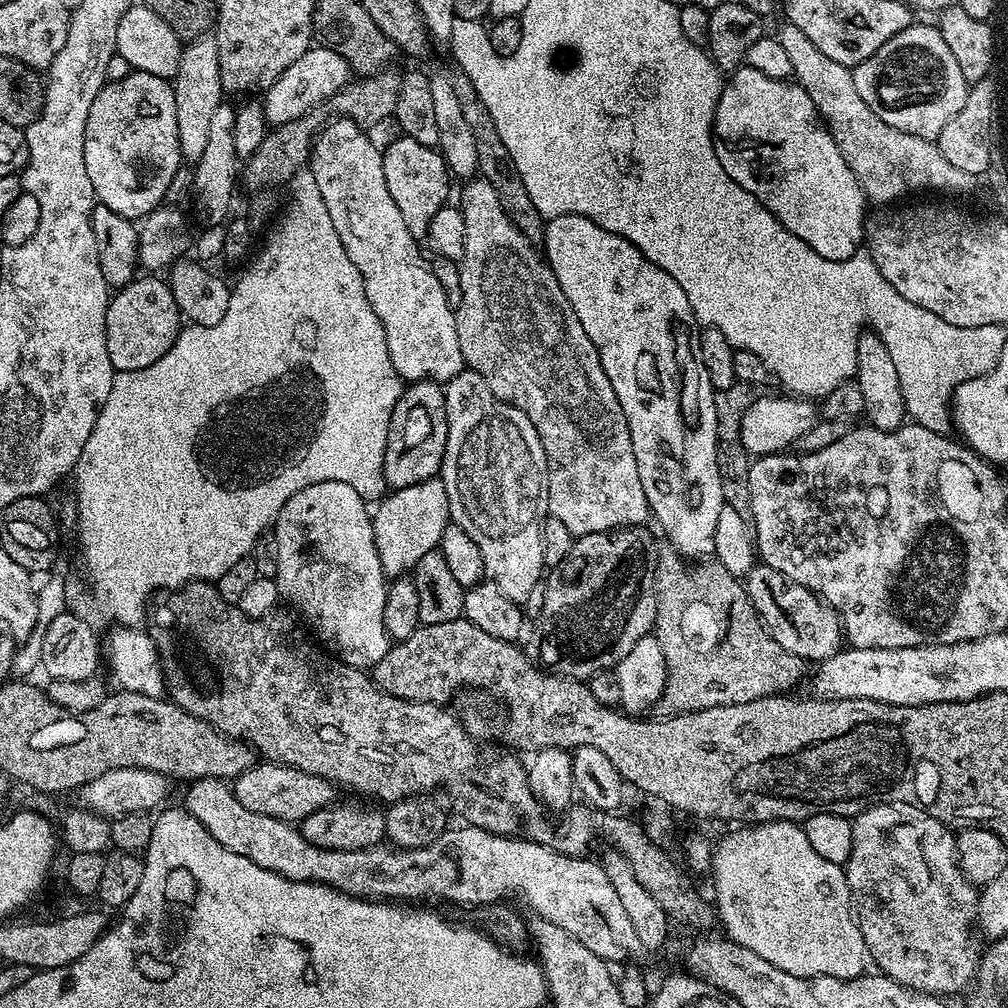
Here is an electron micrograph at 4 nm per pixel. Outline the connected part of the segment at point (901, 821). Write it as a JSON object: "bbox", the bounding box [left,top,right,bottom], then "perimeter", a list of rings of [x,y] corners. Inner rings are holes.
{"bbox":[843,804,982,998],"perimeter":[[[874,804],[864,809],[851,821],[852,826],[852,849],[848,855],[848,863],[843,865],[844,876],[848,879],[848,889],[852,891],[852,903],[854,905],[855,915],[858,917],[858,923],[860,926],[860,933],[864,939],[864,947],[866,949],[867,955],[877,964],[879,971],[883,975],[889,976],[894,982],[900,984],[903,988],[910,988],[913,992],[922,992],[925,994],[931,994],[939,998],[952,998],[955,992],[960,992],[964,987],[971,985],[976,979],[977,968],[980,964],[982,948],[972,941],[972,919],[975,921],[978,916],[978,888],[977,885],[970,883],[970,881],[964,877],[962,870],[960,869],[960,863],[956,861],[956,838],[955,835],[950,831],[949,825],[943,824],[942,821],[936,820],[932,816],[928,816],[925,812],[920,811],[919,808],[910,808],[903,804]]]}

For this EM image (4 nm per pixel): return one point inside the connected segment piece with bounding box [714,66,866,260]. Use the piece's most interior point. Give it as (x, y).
(799, 174)

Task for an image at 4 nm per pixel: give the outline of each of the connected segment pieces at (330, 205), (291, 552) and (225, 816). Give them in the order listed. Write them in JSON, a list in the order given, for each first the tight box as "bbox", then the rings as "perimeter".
[{"bbox":[310,118,466,382],"perimeter":[[[332,118],[328,123],[316,133],[315,140],[312,141],[312,154],[310,157],[310,170],[314,174],[314,182],[318,182],[318,191],[322,193],[322,202],[326,202],[326,210],[330,210],[330,222],[334,222],[334,230],[338,230],[338,238],[342,238],[342,246],[346,250],[346,254],[350,258],[350,262],[354,262],[354,266],[358,266],[358,274],[362,274],[362,282],[366,286],[366,298],[370,298],[370,306],[374,310],[374,314],[378,314],[378,322],[382,322],[382,330],[384,331],[384,347],[390,350],[390,362],[392,363],[392,371],[400,375],[401,381],[411,382],[413,380],[435,380],[437,382],[447,382],[453,380],[457,374],[465,371],[466,365],[462,358],[462,352],[458,346],[458,330],[456,329],[456,313],[454,306],[446,298],[446,294],[442,290],[442,282],[438,282],[438,278],[430,267],[429,261],[424,260],[424,256],[420,253],[417,237],[410,234],[410,230],[406,230],[406,222],[402,222],[402,213],[398,211],[398,206],[394,206],[394,198],[390,198],[390,189],[386,187],[386,174],[384,173],[384,153],[376,144],[367,136],[365,129],[357,124],[355,120],[347,118]]]},{"bbox":[272,480,390,670],"perimeter":[[[337,480],[312,483],[310,486],[301,487],[297,494],[292,495],[287,500],[272,528],[272,535],[274,534],[276,540],[276,572],[274,572],[274,579],[281,599],[283,601],[288,600],[294,607],[300,610],[315,634],[320,638],[321,641],[319,640],[319,643],[325,649],[328,649],[337,659],[343,661],[344,664],[361,670],[370,670],[373,668],[375,664],[384,658],[390,647],[390,637],[384,622],[388,578],[380,558],[377,543],[378,536],[374,531],[373,517],[370,510],[367,510],[366,507],[368,507],[367,501],[354,490],[350,483],[338,482]]]},{"bbox":[182,777,482,904],"perimeter":[[[217,777],[193,779],[187,785],[188,797],[182,803],[183,807],[223,848],[250,858],[250,862],[274,874],[285,876],[287,880],[325,884],[328,888],[352,896],[355,900],[376,902],[449,900],[452,904],[472,904],[476,895],[482,892],[478,877],[470,877],[467,884],[462,877],[456,876],[455,870],[448,865],[452,856],[463,854],[464,844],[475,842],[477,833],[467,827],[460,828],[457,832],[445,830],[433,844],[421,848],[398,848],[391,842],[381,842],[362,850],[330,850],[314,846],[314,842],[306,839],[300,833],[299,827],[291,823],[252,813],[236,801],[229,785],[227,788],[219,782]]]}]

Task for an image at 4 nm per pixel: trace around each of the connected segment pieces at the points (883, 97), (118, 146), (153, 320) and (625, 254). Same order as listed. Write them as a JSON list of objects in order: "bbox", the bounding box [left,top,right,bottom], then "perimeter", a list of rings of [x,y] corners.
[{"bbox":[852,22,970,141],"perimeter":[[[913,22],[909,28],[902,29],[894,38],[883,44],[866,62],[852,68],[854,86],[862,97],[862,102],[894,130],[921,136],[935,141],[940,131],[962,110],[970,87],[968,79],[962,74],[946,38],[942,38],[935,23]]]},{"bbox":[84,70,182,218],"perimeter":[[[135,70],[121,81],[107,81],[86,118],[84,153],[99,203],[132,218],[143,218],[159,208],[182,165],[175,87],[163,76]]]},{"bbox":[106,274,181,372],"perimeter":[[[156,274],[141,275],[125,284],[109,299],[106,310],[106,350],[116,372],[142,370],[158,362],[158,358],[172,352],[176,341],[181,339],[180,307],[172,293],[171,283],[159,278]]]},{"bbox":[542,214,724,557],"perimeter":[[[566,214],[565,216],[553,216],[543,225],[544,230],[544,248],[542,255],[547,260],[548,265],[552,267],[554,278],[558,278],[558,286],[562,286],[562,294],[570,302],[574,314],[578,314],[578,322],[582,322],[582,330],[586,330],[586,338],[594,342],[598,350],[598,358],[602,362],[602,370],[606,378],[610,378],[610,386],[614,386],[614,394],[618,398],[618,406],[626,414],[626,422],[630,426],[630,442],[634,442],[634,458],[640,465],[638,466],[638,478],[642,478],[642,500],[652,511],[654,519],[660,523],[662,531],[668,535],[668,540],[673,549],[681,557],[687,556],[709,556],[711,557],[716,550],[716,527],[718,526],[718,514],[724,505],[722,494],[722,482],[720,481],[721,461],[712,460],[716,456],[718,449],[717,432],[718,418],[713,412],[713,393],[714,389],[707,379],[702,375],[701,365],[698,363],[697,353],[694,351],[694,332],[692,336],[692,324],[694,317],[692,307],[686,298],[686,290],[666,274],[654,262],[650,262],[641,254],[636,247],[626,238],[618,234],[610,234],[610,230],[602,230],[590,218],[579,216],[578,214]]]}]

